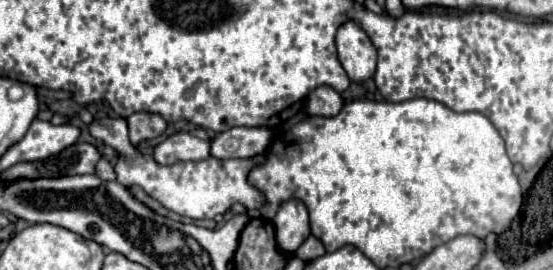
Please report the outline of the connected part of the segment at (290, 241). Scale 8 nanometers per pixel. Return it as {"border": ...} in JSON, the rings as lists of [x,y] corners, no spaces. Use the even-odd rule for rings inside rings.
{"border":[[[291,198],[279,206],[273,224],[277,232],[277,244],[283,252],[295,252],[311,234],[307,206],[297,198]]]}

